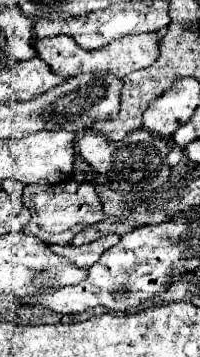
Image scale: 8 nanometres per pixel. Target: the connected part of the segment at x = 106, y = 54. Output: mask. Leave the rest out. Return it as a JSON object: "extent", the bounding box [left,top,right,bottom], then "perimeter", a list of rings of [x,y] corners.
{"extent":[36,33,160,77],"perimeter":[[[144,33],[144,35],[132,35],[132,37],[112,41],[106,47],[96,49],[96,51],[84,51],[72,37],[56,35],[52,39],[36,41],[36,53],[38,53],[38,57],[42,61],[46,61],[50,65],[52,73],[56,73],[60,77],[72,77],[72,75],[78,75],[78,73],[88,72],[112,72],[116,73],[118,77],[126,77],[134,69],[148,67],[148,65],[152,65],[156,61],[158,43],[160,43],[158,33]]]}

